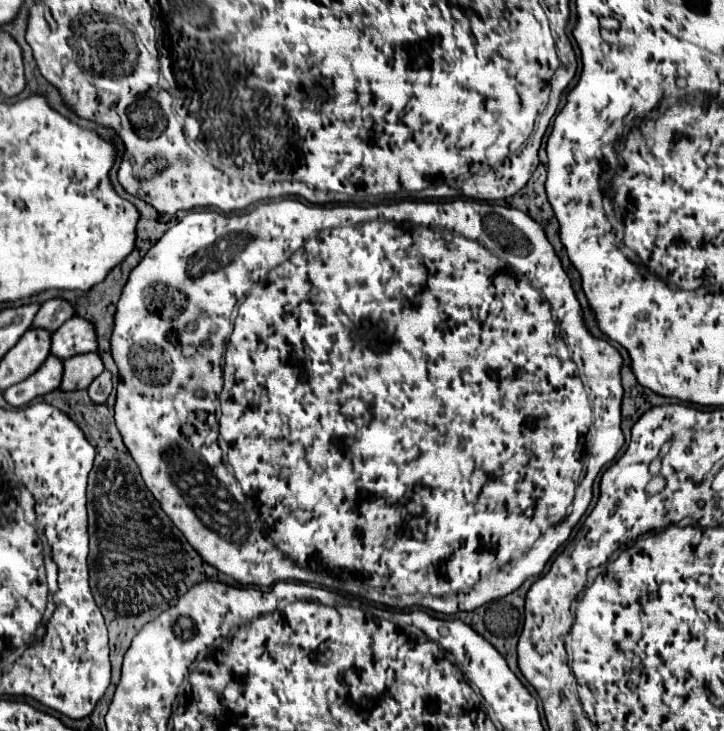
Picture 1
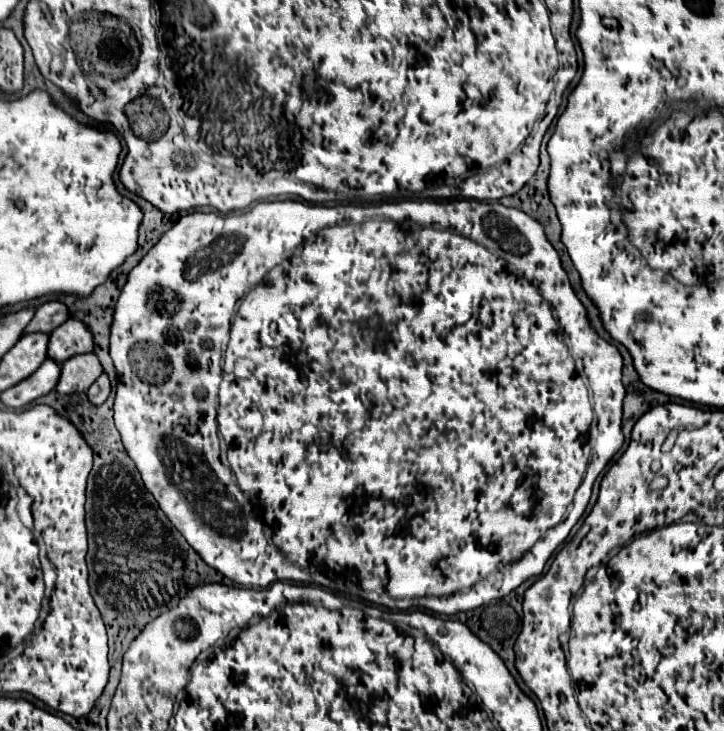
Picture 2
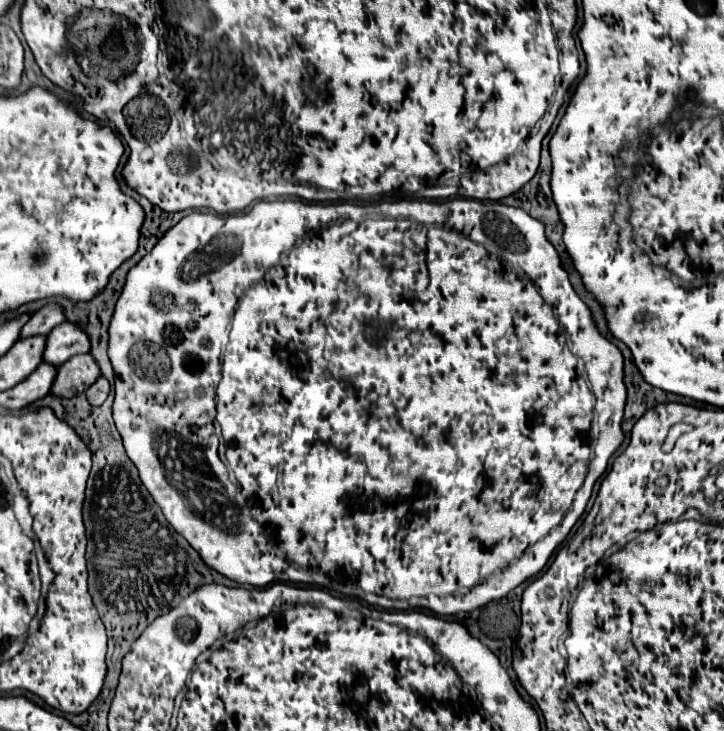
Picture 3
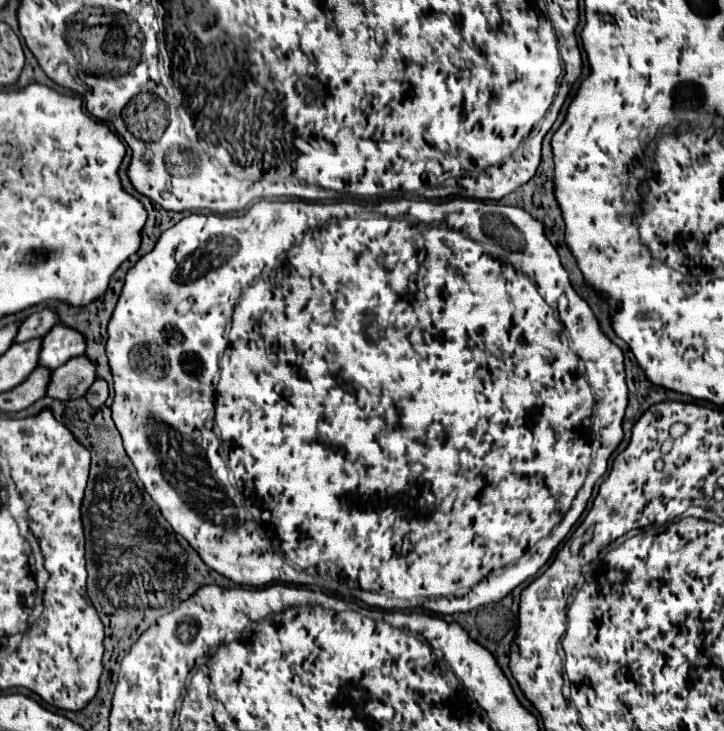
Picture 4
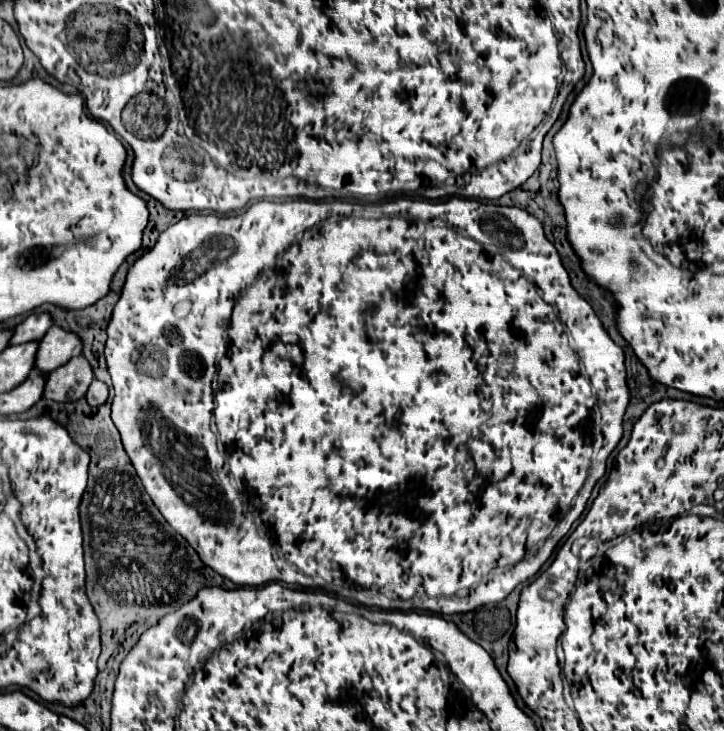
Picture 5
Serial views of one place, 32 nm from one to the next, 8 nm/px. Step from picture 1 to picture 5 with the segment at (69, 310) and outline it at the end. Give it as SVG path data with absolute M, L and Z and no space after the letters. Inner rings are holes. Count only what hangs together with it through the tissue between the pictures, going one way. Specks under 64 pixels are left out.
M30 314L24 322L14 326L10 344L24 344L30 340L40 340L44 332L52 326L52 320L48 314Z

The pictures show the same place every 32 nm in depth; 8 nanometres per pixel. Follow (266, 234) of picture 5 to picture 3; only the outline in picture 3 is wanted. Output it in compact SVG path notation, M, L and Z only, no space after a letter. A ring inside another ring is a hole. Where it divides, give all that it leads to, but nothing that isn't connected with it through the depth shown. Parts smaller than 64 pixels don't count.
M294 194L286 196L274 196L274 198L260 198L262 202L252 202L240 212L230 214L218 214L210 208L199 208L184 216L176 226L172 226L126 276L124 290L116 302L114 316L110 320L110 340L108 340L108 358L114 368L114 390L116 398L112 404L114 422L116 428L124 440L124 448L128 458L138 468L140 480L154 498L154 502L160 506L166 520L172 524L172 528L182 534L188 544L200 554L200 558L220 572L222 576L234 580L242 586L256 586L264 588L272 582L294 582L294 584L306 584L306 586L318 586L332 590L340 596L352 596L360 598L372 606L380 606L386 610L408 610L408 608L426 608L434 614L456 614L456 612L470 612L474 608L480 608L492 600L504 598L508 592L512 592L516 586L520 586L526 578L536 576L552 556L552 552L564 542L572 526L578 522L578 518L584 514L584 508L590 500L594 482L604 474L610 456L618 450L618 446L624 440L622 434L622 416L624 416L624 404L626 404L626 386L624 386L624 358L616 344L606 340L592 318L590 308L578 298L574 292L568 272L562 268L560 256L556 248L548 242L544 234L544 226L534 220L530 214L526 214L522 208L504 206L498 202L480 202L480 200L468 200L468 198L454 198L446 202L430 202L430 200L400 200L400 202L382 202L382 204L370 204L370 206L354 206L354 204L310 204L318 200L276 200L276 202L264 202L264 200L275 200L281 197L297 197ZM154 296L170 296L170 306L162 310L154 304ZM224 350L224 358L220 364L220 352ZM222 368L222 378L220 378ZM294 380L294 382L290 382ZM296 384L296 386L294 386ZM388 394L388 400L386 400ZM388 404L388 406L386 406ZM594 414L598 416L598 432L592 436L592 420ZM214 420L220 426L220 434L226 444L226 464L218 456L218 440L214 432ZM228 470L234 474L234 482L228 476ZM238 486L238 488L236 488ZM244 492L244 496L242 496ZM246 498L246 500L244 500ZM308 576L318 578L308 578ZM322 576L322 578L320 578ZM406 600L406 602L404 602Z

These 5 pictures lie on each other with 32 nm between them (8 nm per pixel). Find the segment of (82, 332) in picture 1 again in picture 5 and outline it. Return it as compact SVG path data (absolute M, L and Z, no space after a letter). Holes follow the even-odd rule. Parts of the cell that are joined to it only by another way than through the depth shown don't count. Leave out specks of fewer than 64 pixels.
M52 326L46 336L40 338L38 342L38 352L34 360L34 368L46 376L52 370L64 366L70 358L80 356L82 352L82 342L76 334L66 332L58 326Z

